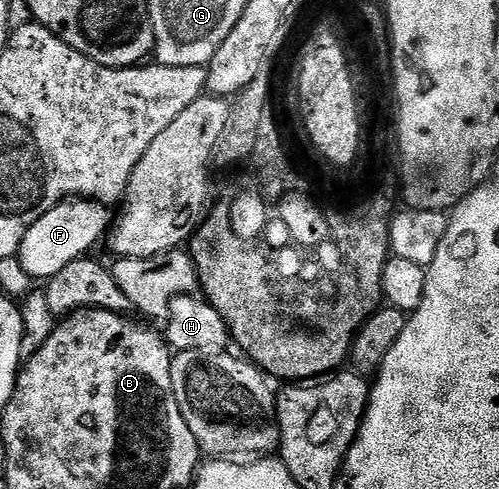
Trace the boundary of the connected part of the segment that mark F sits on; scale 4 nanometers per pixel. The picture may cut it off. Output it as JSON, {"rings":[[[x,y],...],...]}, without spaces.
{"rings":[[[72,199],[57,203],[51,211],[45,211],[28,229],[20,245],[16,258],[22,263],[31,280],[49,281],[64,265],[89,256],[98,242],[107,238],[112,226],[112,211],[105,203],[95,203],[92,199]]]}

